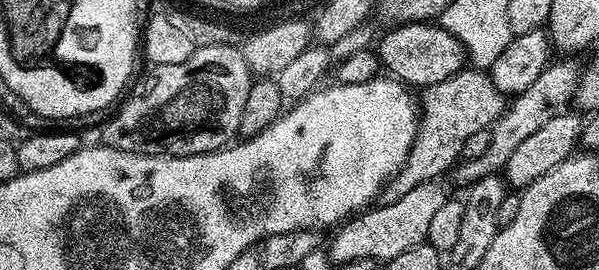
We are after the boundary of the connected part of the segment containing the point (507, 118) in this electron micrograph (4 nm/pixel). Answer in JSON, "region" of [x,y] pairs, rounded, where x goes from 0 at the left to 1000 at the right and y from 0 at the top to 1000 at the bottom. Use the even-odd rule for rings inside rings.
{"region":[[[930,219],[915,241],[910,267],[898,274],[898,293],[888,315],[878,319],[878,333],[853,359],[843,411],[820,459],[818,541],[811,556],[811,570],[805,570],[805,585],[790,593],[770,589],[760,611],[758,648],[761,644],[763,659],[770,667],[770,685],[780,689],[790,681],[798,659],[830,648],[845,615],[845,600],[851,600],[851,570],[858,570],[858,552],[875,515],[885,511],[885,496],[891,496],[891,481],[905,481],[910,452],[918,452],[918,437],[943,411],[957,381],[962,322],[967,319],[972,278],[972,237],[962,222],[967,219]]]}

